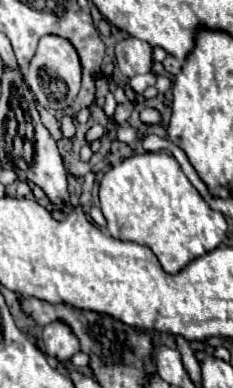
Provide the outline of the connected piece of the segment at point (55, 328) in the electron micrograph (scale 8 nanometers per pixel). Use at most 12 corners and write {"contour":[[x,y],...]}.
{"contour":[[62,322],[44,326],[42,352],[52,360],[76,354],[78,338]]}

